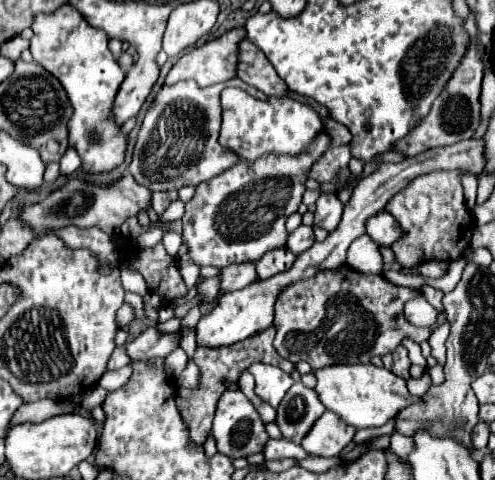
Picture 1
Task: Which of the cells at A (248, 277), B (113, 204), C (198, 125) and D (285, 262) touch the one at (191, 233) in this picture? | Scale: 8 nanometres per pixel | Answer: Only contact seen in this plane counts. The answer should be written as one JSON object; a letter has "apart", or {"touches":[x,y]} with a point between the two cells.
{"A":{"touches":[238,262]},"B":"apart","C":{"touches":[218,175]},"D":{"touches":[268,251]}}

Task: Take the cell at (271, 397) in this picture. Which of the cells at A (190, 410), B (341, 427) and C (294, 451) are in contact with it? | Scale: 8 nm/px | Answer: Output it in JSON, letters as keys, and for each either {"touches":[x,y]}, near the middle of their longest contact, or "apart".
{"A":{"touches":[271,365]},"B":"apart","C":"apart"}

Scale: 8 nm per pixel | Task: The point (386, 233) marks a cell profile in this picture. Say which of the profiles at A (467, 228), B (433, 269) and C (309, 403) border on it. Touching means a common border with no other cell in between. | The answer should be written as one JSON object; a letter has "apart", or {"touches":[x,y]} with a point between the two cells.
{"A":{"touches":[397,223]},"B":"apart","C":"apart"}

